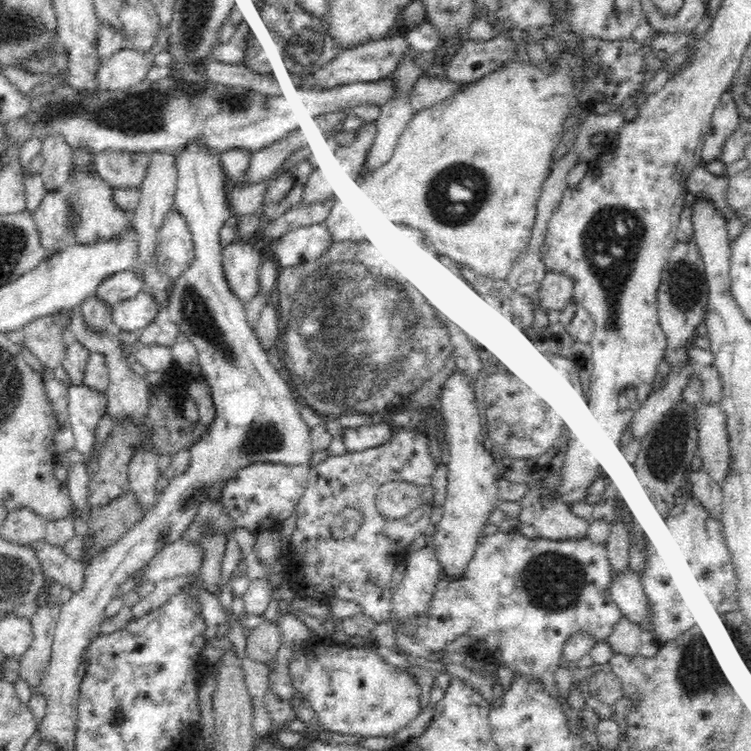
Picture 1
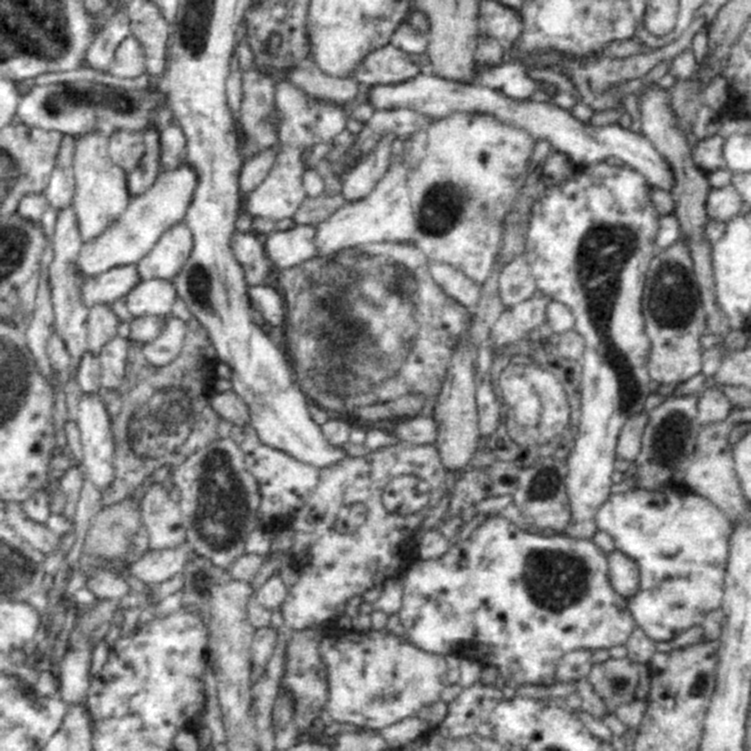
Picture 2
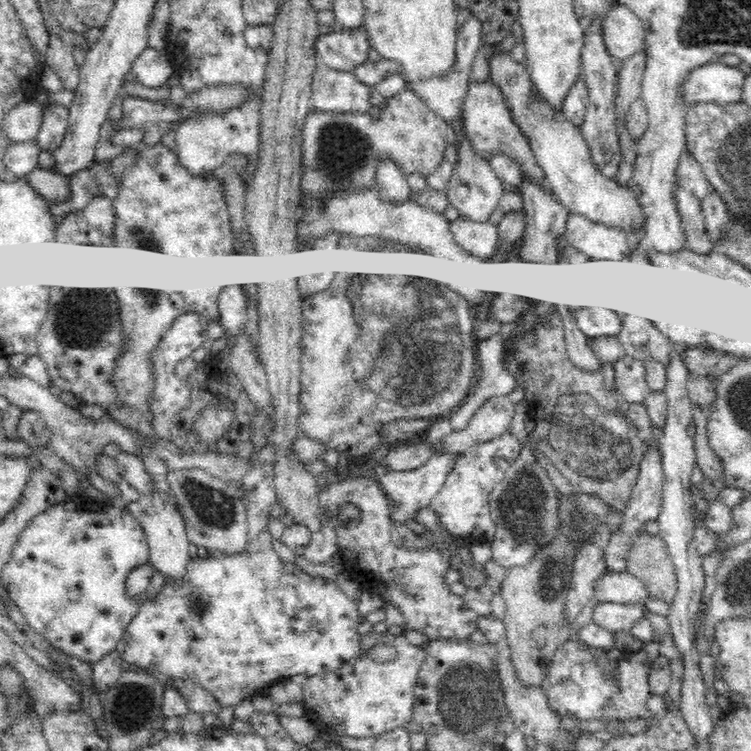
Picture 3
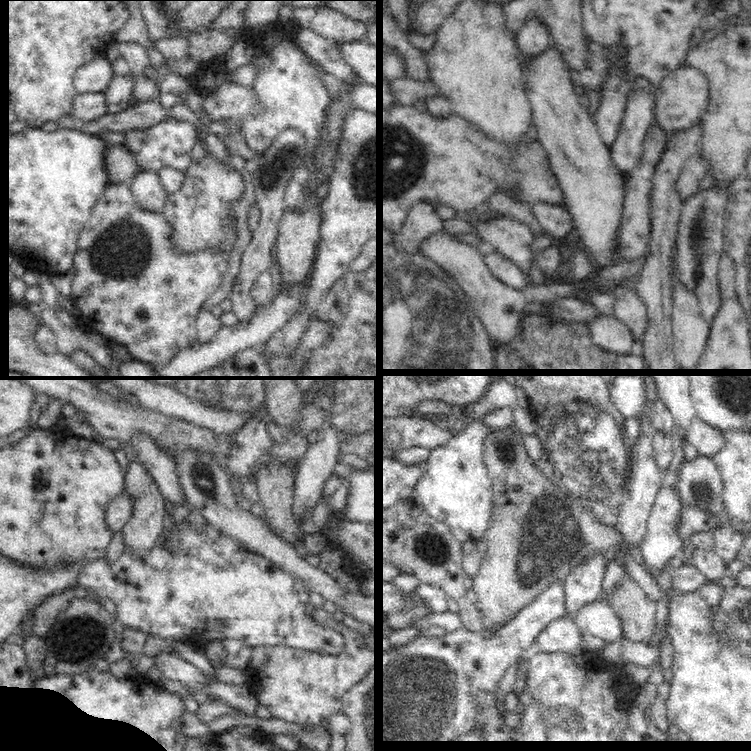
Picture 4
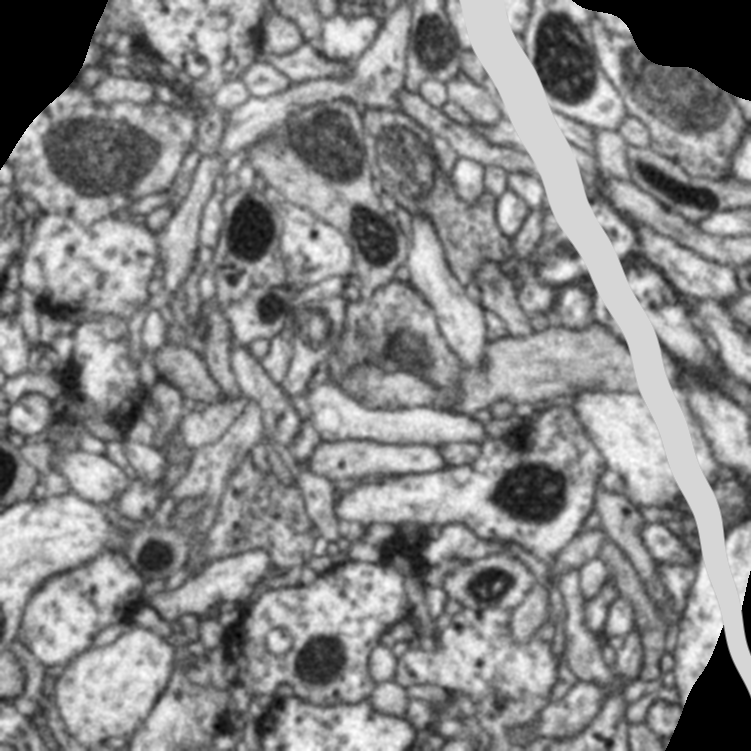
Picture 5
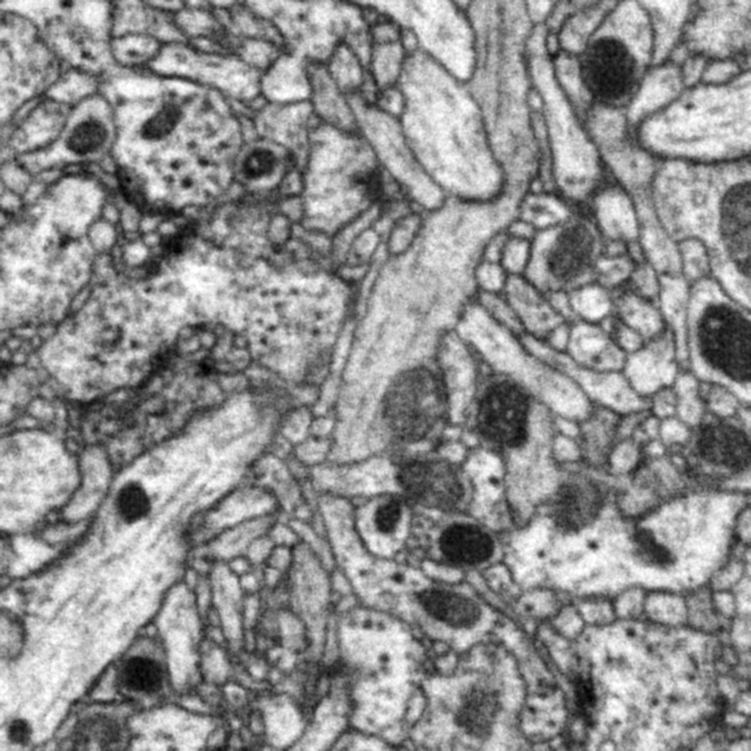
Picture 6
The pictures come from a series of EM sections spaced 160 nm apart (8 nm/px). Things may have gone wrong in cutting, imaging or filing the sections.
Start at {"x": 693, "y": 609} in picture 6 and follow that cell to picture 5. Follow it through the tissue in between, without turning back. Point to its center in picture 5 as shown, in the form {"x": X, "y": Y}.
{"x": 300, "y": 8}

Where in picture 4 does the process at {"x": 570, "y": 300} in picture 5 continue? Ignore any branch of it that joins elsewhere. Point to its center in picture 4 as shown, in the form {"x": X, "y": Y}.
{"x": 555, "y": 221}

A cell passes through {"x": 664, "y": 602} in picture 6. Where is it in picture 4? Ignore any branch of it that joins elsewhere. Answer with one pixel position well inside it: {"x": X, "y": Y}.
{"x": 599, "y": 621}

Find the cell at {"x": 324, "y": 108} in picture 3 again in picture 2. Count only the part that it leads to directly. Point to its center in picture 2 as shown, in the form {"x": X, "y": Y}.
{"x": 403, "y": 121}

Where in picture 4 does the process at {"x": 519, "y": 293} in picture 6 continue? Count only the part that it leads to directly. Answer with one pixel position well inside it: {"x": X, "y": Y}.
{"x": 511, "y": 238}

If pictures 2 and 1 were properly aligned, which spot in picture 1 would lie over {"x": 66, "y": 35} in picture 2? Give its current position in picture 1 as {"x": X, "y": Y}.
{"x": 55, "y": 44}

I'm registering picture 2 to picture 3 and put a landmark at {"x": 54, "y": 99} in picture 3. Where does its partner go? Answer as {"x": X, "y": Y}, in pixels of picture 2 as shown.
{"x": 698, "y": 121}

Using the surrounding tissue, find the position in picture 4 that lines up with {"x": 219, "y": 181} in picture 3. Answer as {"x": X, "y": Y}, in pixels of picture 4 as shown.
{"x": 263, "y": 172}

